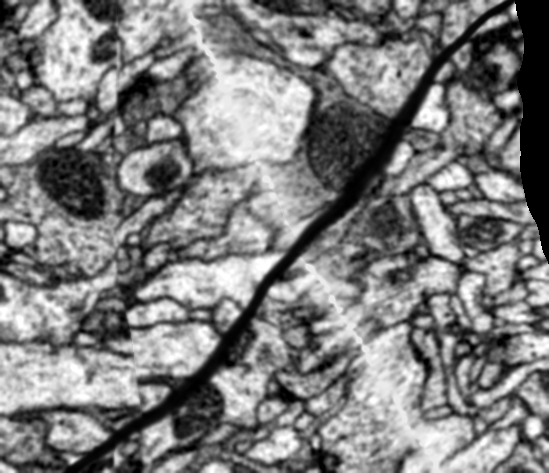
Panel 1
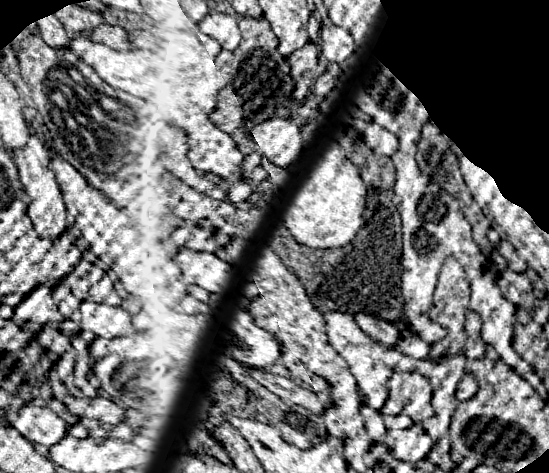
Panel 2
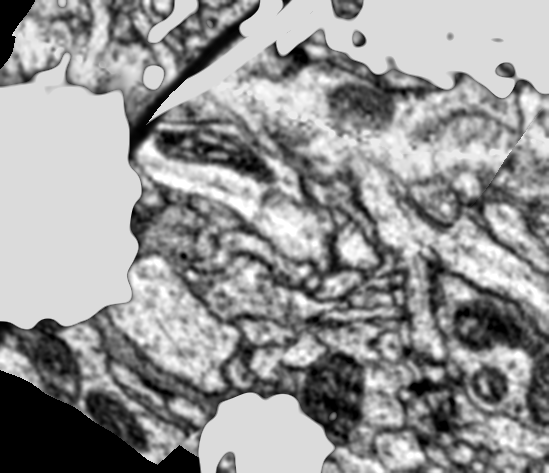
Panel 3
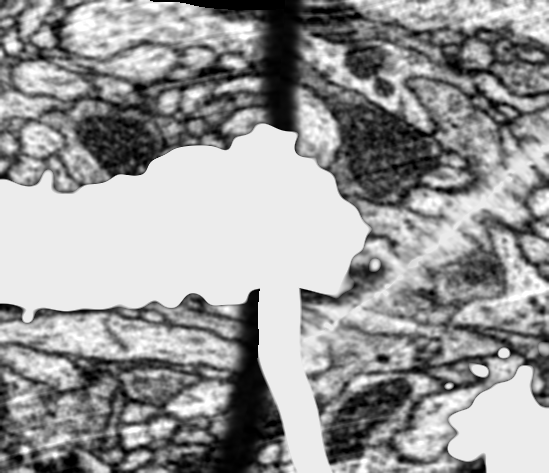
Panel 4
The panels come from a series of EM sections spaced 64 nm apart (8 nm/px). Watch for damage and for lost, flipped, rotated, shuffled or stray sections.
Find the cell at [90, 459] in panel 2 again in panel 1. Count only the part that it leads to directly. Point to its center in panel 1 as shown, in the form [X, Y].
[284, 441]

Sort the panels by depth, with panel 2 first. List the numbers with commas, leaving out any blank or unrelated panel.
2, 4, 3, 1

